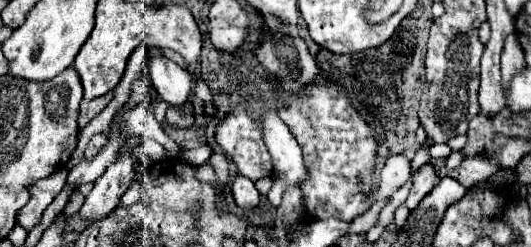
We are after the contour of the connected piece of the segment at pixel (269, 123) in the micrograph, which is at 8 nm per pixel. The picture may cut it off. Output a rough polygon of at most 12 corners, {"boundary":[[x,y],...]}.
{"boundary":[[266,111],[264,141],[274,163],[268,193],[278,207],[288,187],[306,181],[302,149],[276,111]]}

